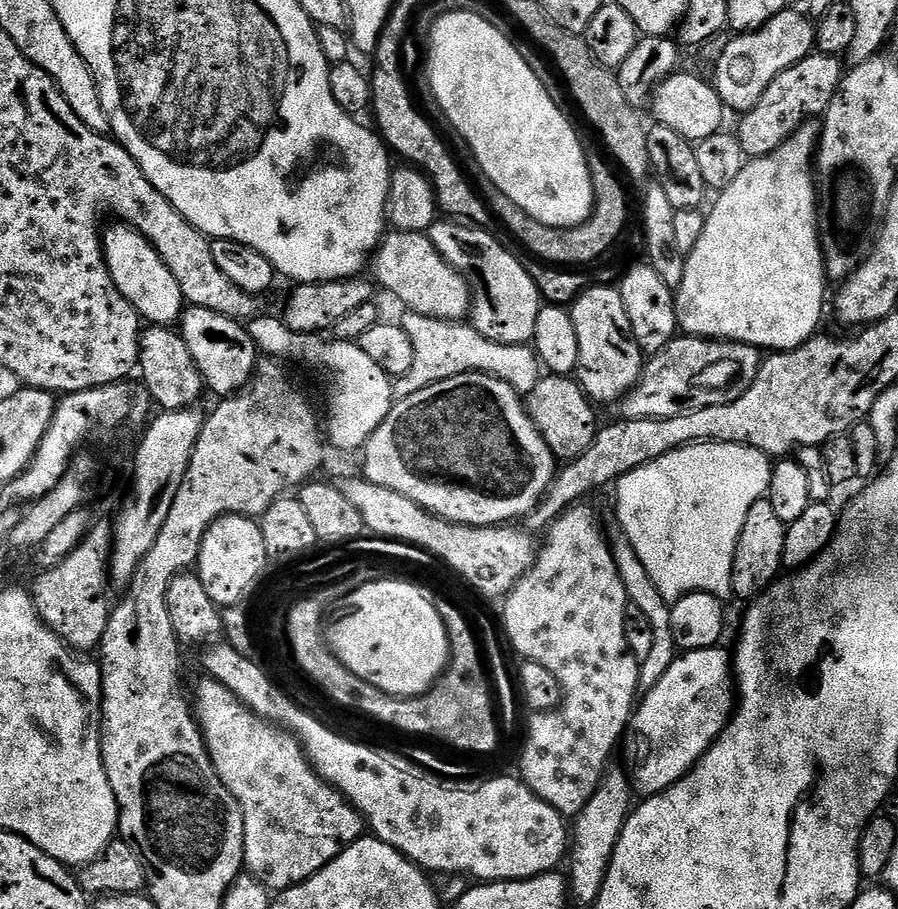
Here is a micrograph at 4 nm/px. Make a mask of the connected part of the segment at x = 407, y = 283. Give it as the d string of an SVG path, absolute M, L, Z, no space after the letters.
M389 231L371 257L370 272L371 268L375 283L379 287L381 284L394 299L401 300L409 312L417 312L426 318L458 321L469 315L472 293L468 281L442 258L442 254L438 254L434 242L430 242L425 233Z

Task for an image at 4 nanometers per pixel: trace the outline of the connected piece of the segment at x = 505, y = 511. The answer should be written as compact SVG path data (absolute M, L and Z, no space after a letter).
M489 372L454 374L452 378L442 378L440 382L434 382L430 386L410 394L410 398L396 400L390 414L386 414L382 426L378 426L378 430L374 430L374 434L364 445L362 455L364 455L364 469L362 469L364 479L374 482L378 486L386 486L390 490L398 490L398 494L406 494L406 498L410 498L425 511L443 520L448 520L452 524L467 524L474 528L507 525L509 522L518 521L516 519L519 516L520 519L527 517L529 512L533 512L540 505L540 499L547 494L550 482L556 477L558 471L558 461L529 418L528 409L521 393L516 392L514 386L510 386L510 382L492 376Z

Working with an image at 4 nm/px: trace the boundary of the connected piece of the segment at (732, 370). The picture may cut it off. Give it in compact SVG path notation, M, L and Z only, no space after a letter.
M677 335L660 352L647 357L638 383L618 402L619 419L674 418L690 408L719 404L720 392L735 384L747 385L760 369L762 352L736 340L708 340L705 336Z

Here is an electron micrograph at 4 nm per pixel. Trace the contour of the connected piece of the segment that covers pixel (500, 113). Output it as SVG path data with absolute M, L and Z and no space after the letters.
M446 12L442 16L435 17L431 22L433 23L432 33L428 36L428 80L432 83L432 92L436 95L436 100L440 103L445 118L456 127L457 134L468 143L473 158L480 163L479 171L487 174L490 182L494 182L494 186L498 186L498 190L502 190L502 194L506 198L510 198L510 202L514 202L522 210L526 210L526 214L538 218L538 222L542 222L546 226L573 228L575 224L587 220L594 211L597 197L597 193L592 192L594 172L590 167L590 160L588 164L587 158L584 157L584 148L580 145L579 134L572 129L571 122L564 117L565 109L552 101L551 92L547 92L542 86L542 82L538 82L538 78L534 74L534 70L530 70L526 58L522 58L522 54L518 54L518 50L512 41L506 38L506 34L502 34L493 24L486 22L486 18L473 12Z

